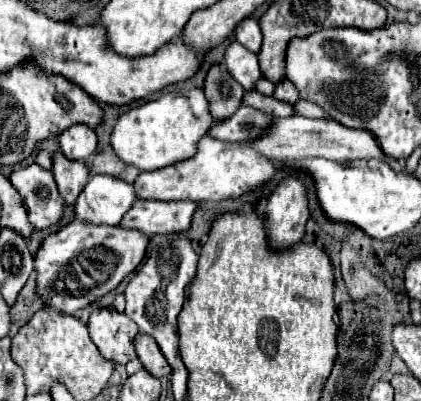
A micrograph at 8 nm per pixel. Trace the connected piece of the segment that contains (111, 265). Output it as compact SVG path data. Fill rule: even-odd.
M74 219L58 233L48 235L38 249L38 293L48 303L48 307L74 315L116 289L122 279L128 277L142 263L148 243L150 237L134 229L88 225Z

